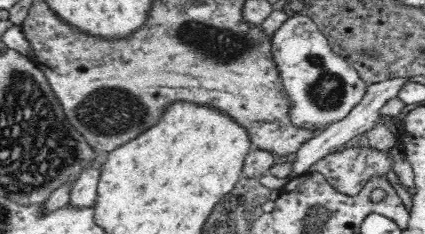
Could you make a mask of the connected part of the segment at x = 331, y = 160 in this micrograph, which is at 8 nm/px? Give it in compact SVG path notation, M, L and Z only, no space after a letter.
M355 145L342 148L314 161L308 167L308 173L321 173L336 190L347 195L355 195L371 179L371 177L386 177L387 173L393 171L393 153L391 150L379 150L365 145Z

